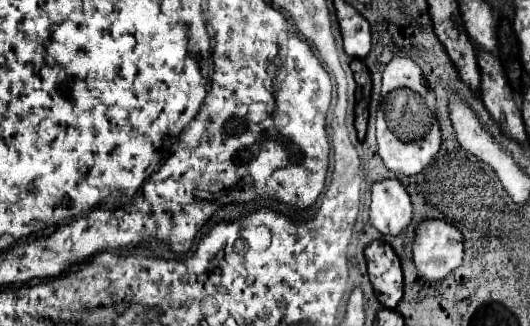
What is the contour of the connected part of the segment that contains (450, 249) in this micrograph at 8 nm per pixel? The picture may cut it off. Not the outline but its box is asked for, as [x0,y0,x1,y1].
[414,219,462,281]

